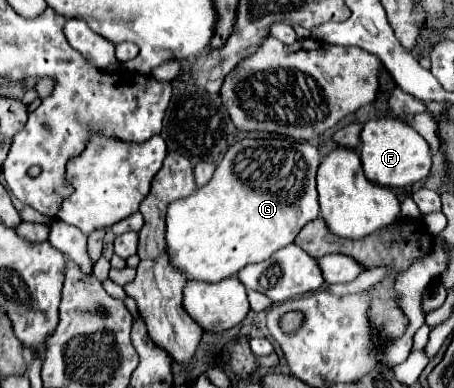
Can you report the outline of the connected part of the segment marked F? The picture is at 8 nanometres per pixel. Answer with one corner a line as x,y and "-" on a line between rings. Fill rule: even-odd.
379,117
365,123
361,133
361,163
365,177
377,185
401,189
427,177
431,169
431,151
427,153
427,141
411,127
393,117

